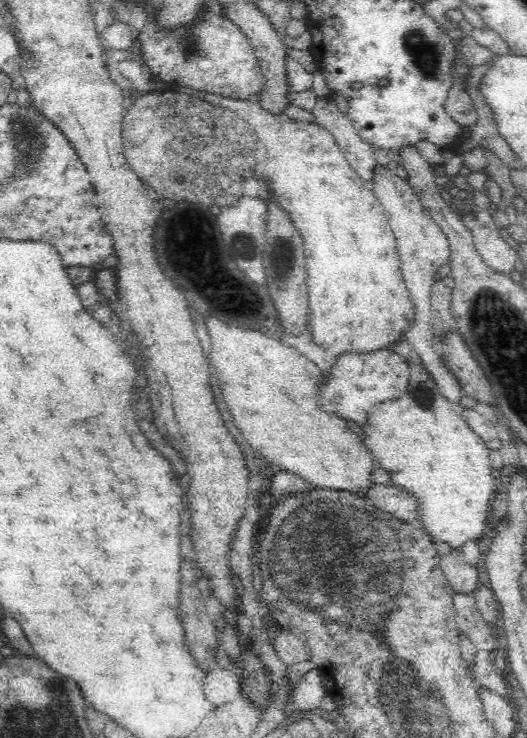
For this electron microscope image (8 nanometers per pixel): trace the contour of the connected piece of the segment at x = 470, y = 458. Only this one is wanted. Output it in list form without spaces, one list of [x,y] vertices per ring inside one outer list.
[[[407,358],[407,365],[410,382],[406,392],[396,400],[380,403],[376,414],[371,413],[366,418],[366,424],[361,427],[366,434],[362,443],[368,447],[374,465],[378,464],[390,474],[390,483],[416,497],[421,528],[435,541],[445,542],[450,549],[460,549],[465,542],[479,542],[484,530],[492,526],[491,504],[498,488],[497,479],[490,475],[491,450],[468,426],[459,408],[438,390],[428,369],[412,358]]]

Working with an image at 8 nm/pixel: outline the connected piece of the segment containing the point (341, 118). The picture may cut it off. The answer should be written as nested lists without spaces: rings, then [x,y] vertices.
[[[329,97],[319,98],[311,113],[314,122],[334,136],[350,167],[372,188],[373,170],[377,165],[373,148],[362,141],[348,113],[340,112],[337,104]]]

